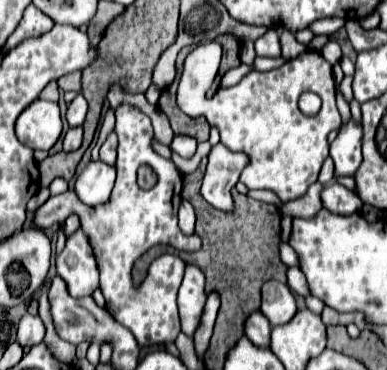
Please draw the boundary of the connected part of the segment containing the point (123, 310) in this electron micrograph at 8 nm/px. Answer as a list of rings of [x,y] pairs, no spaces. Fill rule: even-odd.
[[[123,103],[123,105],[119,105],[119,107],[117,107],[117,125],[115,125],[115,131],[117,131],[117,135],[119,135],[119,149],[117,149],[117,163],[115,163],[115,169],[117,169],[117,181],[115,181],[115,187],[113,187],[113,191],[111,191],[111,197],[109,197],[109,201],[107,201],[107,203],[103,203],[103,205],[97,205],[97,207],[87,207],[87,205],[83,205],[83,203],[81,203],[81,201],[77,199],[77,195],[75,195],[73,191],[65,191],[65,193],[61,193],[61,195],[53,195],[53,197],[49,197],[49,201],[47,201],[47,203],[43,203],[43,205],[41,205],[39,209],[37,209],[37,213],[35,213],[35,225],[37,225],[37,227],[49,227],[49,225],[53,225],[53,223],[57,223],[57,215],[69,215],[69,213],[75,213],[75,215],[77,215],[77,217],[81,219],[81,229],[83,229],[83,231],[87,233],[87,237],[89,237],[89,243],[91,243],[91,247],[93,247],[93,253],[95,253],[95,259],[97,259],[97,267],[99,267],[99,273],[101,273],[101,279],[99,279],[99,283],[101,283],[101,285],[99,285],[99,287],[101,287],[101,291],[103,291],[103,297],[105,297],[105,303],[107,303],[107,309],[109,309],[109,313],[111,313],[111,315],[115,317],[115,321],[117,321],[117,323],[121,323],[123,327],[127,327],[127,329],[129,329],[129,331],[133,333],[133,337],[137,339],[137,343],[139,343],[141,347],[174,342],[175,339],[177,338],[177,335],[179,335],[179,331],[181,331],[181,327],[179,327],[179,313],[177,313],[177,301],[176,301],[178,289],[181,283],[177,283],[177,285],[173,285],[173,281],[169,281],[169,279],[167,279],[167,281],[155,281],[155,275],[154,275],[154,281],[152,281],[153,280],[152,278],[151,278],[151,281],[149,281],[148,279],[148,286],[137,287],[137,285],[133,283],[133,277],[131,277],[131,269],[133,269],[133,265],[135,265],[135,261],[137,261],[137,259],[139,259],[139,257],[141,257],[143,253],[147,253],[147,251],[149,251],[151,247],[158,244],[169,245],[179,251],[180,250],[187,251],[190,253],[199,250],[199,245],[201,245],[201,241],[199,241],[199,237],[189,237],[189,235],[183,235],[183,233],[181,233],[181,229],[177,227],[177,209],[179,209],[179,203],[181,203],[181,183],[183,183],[183,175],[181,175],[181,173],[177,171],[177,167],[173,165],[173,161],[171,161],[171,159],[165,159],[165,157],[161,157],[161,155],[157,155],[157,153],[155,153],[155,151],[151,149],[151,139],[153,139],[153,127],[151,127],[151,119],[149,119],[149,117],[147,117],[147,115],[145,115],[145,113],[141,111],[141,109],[137,109],[137,107],[133,107],[133,105],[129,105],[129,103]],[[141,165],[149,165],[149,167],[151,167],[151,169],[155,171],[155,175],[157,175],[157,183],[155,183],[155,187],[153,187],[153,189],[149,189],[149,191],[145,191],[145,189],[141,189],[141,187],[137,185],[137,169],[139,169]]]

